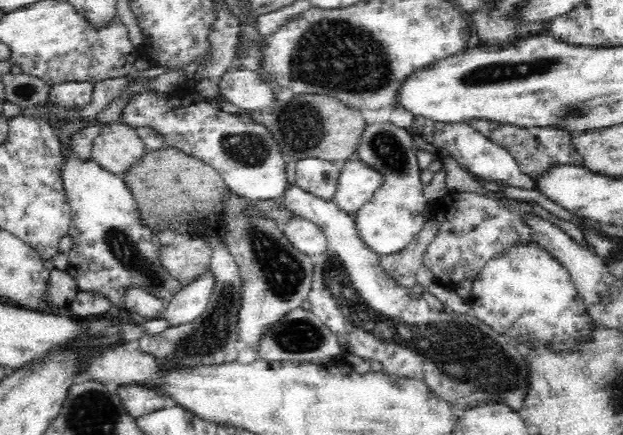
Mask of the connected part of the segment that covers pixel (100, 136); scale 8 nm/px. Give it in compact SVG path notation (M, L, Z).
M124 118L99 126L90 157L115 174L123 174L145 152L144 142Z

